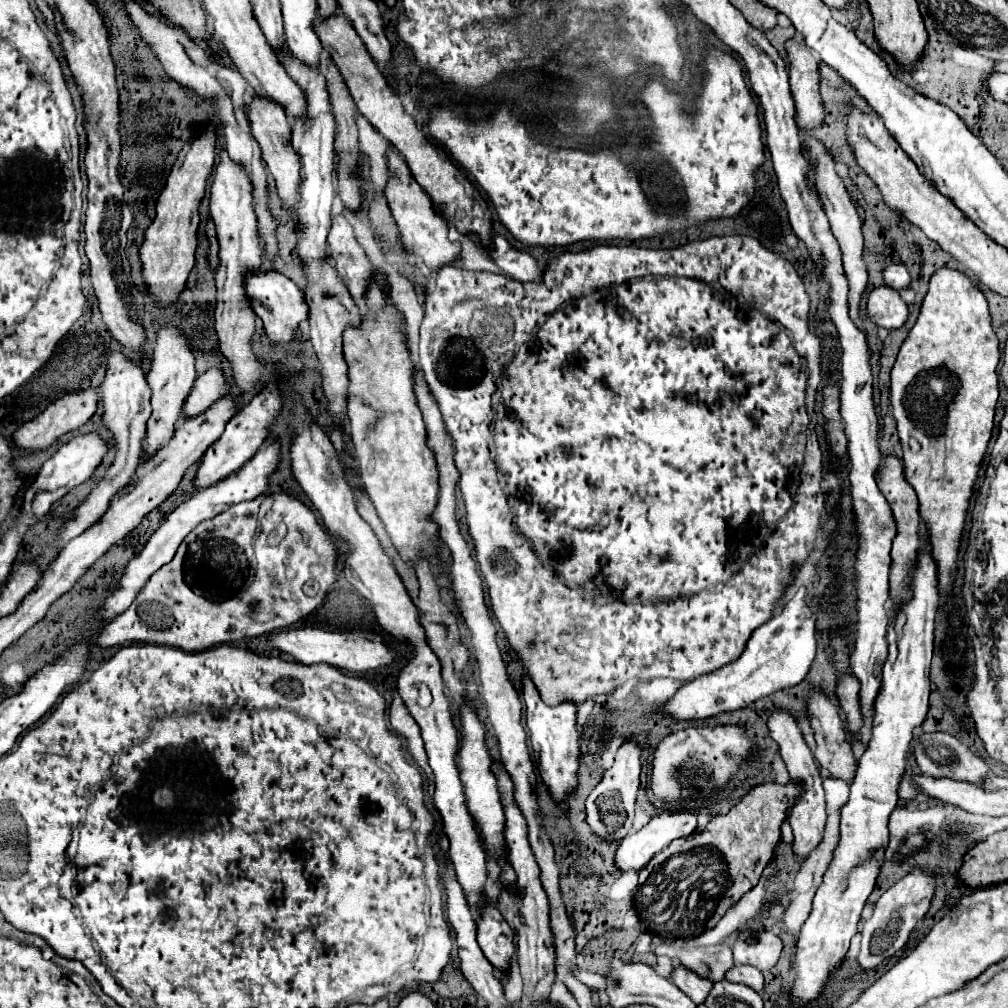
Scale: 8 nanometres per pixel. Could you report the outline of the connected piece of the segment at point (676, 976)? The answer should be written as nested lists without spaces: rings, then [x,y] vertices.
[[[678,968],[672,972],[672,982],[686,994],[690,996],[690,1000],[694,1004],[704,1004],[704,1000],[708,998],[708,992],[712,990],[712,982],[704,980],[700,976],[696,976],[696,972],[686,970],[686,968]]]

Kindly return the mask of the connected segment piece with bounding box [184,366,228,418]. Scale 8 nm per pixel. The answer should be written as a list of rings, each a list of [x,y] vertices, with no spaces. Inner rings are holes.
[[[218,366],[208,368],[194,382],[194,388],[184,404],[184,418],[194,418],[202,414],[210,404],[214,404],[218,398],[228,394],[226,388],[228,388],[228,380],[224,376],[224,370]]]

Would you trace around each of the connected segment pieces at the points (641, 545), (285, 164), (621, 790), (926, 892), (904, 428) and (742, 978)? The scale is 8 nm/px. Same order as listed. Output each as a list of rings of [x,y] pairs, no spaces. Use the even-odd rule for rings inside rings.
[[[742,235],[710,237],[705,240],[690,242],[686,248],[646,249],[636,248],[636,246],[594,246],[594,248],[590,248],[590,250],[582,250],[582,252],[564,252],[564,254],[552,258],[552,260],[544,266],[544,272],[542,272],[542,280],[540,280],[540,282],[518,282],[518,280],[512,280],[512,278],[508,278],[508,276],[504,276],[504,274],[494,274],[494,272],[470,272],[470,270],[462,270],[462,268],[456,268],[456,266],[450,266],[450,264],[442,266],[442,268],[438,270],[436,288],[426,294],[426,302],[424,302],[424,320],[422,320],[422,326],[420,326],[420,360],[418,360],[418,366],[420,366],[424,373],[424,379],[428,384],[428,388],[430,388],[430,392],[432,392],[432,396],[434,396],[436,402],[438,402],[438,408],[440,408],[440,412],[442,412],[442,420],[444,420],[446,432],[450,434],[450,438],[452,438],[452,442],[454,442],[454,448],[456,448],[454,464],[456,464],[458,470],[462,468],[462,470],[460,470],[462,474],[460,474],[460,482],[458,482],[458,484],[460,484],[460,490],[462,490],[462,496],[464,496],[464,502],[466,502],[466,510],[468,510],[466,522],[468,522],[470,538],[472,538],[472,542],[474,542],[476,562],[480,564],[482,576],[484,576],[484,580],[486,580],[486,584],[488,584],[490,612],[494,614],[494,618],[496,618],[498,624],[502,626],[502,630],[504,630],[504,634],[506,634],[506,638],[508,638],[512,650],[516,652],[516,656],[520,658],[520,662],[522,662],[522,666],[524,666],[526,676],[536,684],[536,690],[540,692],[540,698],[542,698],[548,706],[558,706],[558,704],[562,704],[562,702],[582,704],[582,702],[588,700],[588,698],[596,698],[596,696],[602,696],[602,694],[608,696],[608,694],[612,694],[616,688],[620,688],[624,682],[628,682],[628,680],[632,680],[632,678],[642,680],[642,682],[650,682],[650,680],[656,680],[656,678],[694,680],[694,678],[698,678],[698,676],[704,676],[704,674],[708,674],[708,672],[714,672],[714,670],[722,668],[724,664],[730,664],[732,660],[736,660],[736,648],[744,648],[746,642],[748,642],[748,638],[752,636],[752,632],[754,632],[758,626],[766,624],[766,622],[774,616],[774,612],[776,612],[780,600],[786,596],[788,586],[790,586],[790,582],[794,580],[794,570],[800,570],[800,566],[810,558],[810,554],[812,554],[812,550],[814,550],[816,534],[818,534],[818,530],[820,530],[820,512],[824,510],[826,498],[828,498],[828,494],[822,492],[822,486],[820,486],[822,480],[824,480],[824,476],[822,476],[822,474],[824,474],[824,462],[822,462],[820,444],[818,444],[818,442],[808,442],[808,430],[810,430],[810,416],[808,416],[808,412],[810,412],[812,416],[816,416],[816,410],[814,410],[814,408],[816,408],[816,402],[810,402],[810,397],[816,396],[822,381],[820,336],[818,336],[816,330],[810,328],[808,314],[810,314],[810,298],[808,298],[808,292],[806,292],[804,280],[798,276],[798,272],[794,270],[794,266],[792,266],[788,260],[784,260],[778,252],[774,252],[774,250],[762,246],[756,238]],[[666,274],[668,274],[668,276],[670,276],[670,274],[672,274],[672,276],[688,276],[688,278],[692,278],[692,280],[688,280],[688,278],[654,278],[654,276],[666,276]],[[708,284],[716,284],[718,290],[712,288],[712,286],[708,286]],[[751,301],[754,302],[756,306],[748,304],[748,302]],[[778,322],[792,332],[792,340],[794,340],[794,346],[798,348],[798,352],[796,352],[796,348],[792,346],[790,336],[786,334],[786,330],[784,330]],[[436,368],[442,368],[442,382],[438,379]],[[498,376],[502,376],[502,392],[500,392],[500,402],[498,402],[498,408],[496,408],[496,416],[494,416],[494,420],[492,420],[490,396],[492,396],[494,390],[496,390],[496,380],[498,380]],[[492,432],[494,432],[494,448],[496,448],[496,458],[494,458],[494,460],[496,460],[496,466],[494,466],[492,454],[490,454]],[[496,468],[498,468],[500,476],[504,476],[504,490],[502,490],[498,478],[496,478]],[[500,504],[512,504],[510,510],[512,510],[514,514],[500,518]],[[668,594],[672,594],[672,600],[674,600],[676,596],[692,596],[692,598],[680,598],[680,600],[670,602],[670,600],[668,600]],[[564,632],[572,636],[572,642],[562,642],[562,640],[560,640],[560,634],[564,634]]]
[[[258,94],[252,96],[252,102],[244,106],[248,122],[250,122],[250,130],[254,140],[260,144],[262,148],[262,160],[268,166],[268,172],[274,176],[276,186],[278,186],[278,194],[282,196],[286,208],[290,208],[296,202],[296,182],[300,182],[300,160],[290,144],[290,122],[288,116],[282,108],[282,104],[276,104],[270,98],[262,98]]]
[[[624,742],[616,752],[616,762],[604,772],[600,784],[586,798],[586,822],[592,832],[608,844],[618,844],[628,836],[634,822],[634,802],[640,786],[640,748],[636,742]]]
[[[912,870],[910,874],[906,874],[900,882],[896,882],[892,888],[888,888],[880,896],[880,900],[874,906],[872,918],[864,922],[864,928],[860,932],[862,946],[860,946],[860,954],[858,954],[858,964],[864,972],[880,966],[886,958],[890,958],[894,952],[898,952],[908,942],[910,932],[928,912],[932,894],[934,894],[932,876],[928,876],[924,870]]]
[[[952,268],[938,270],[930,278],[930,290],[922,302],[920,316],[894,362],[890,378],[890,402],[898,422],[904,476],[918,496],[918,514],[930,536],[930,554],[938,568],[936,578],[940,594],[952,594],[952,584],[958,574],[958,550],[966,514],[994,428],[994,408],[1000,394],[998,364],[1000,348],[990,326],[986,296],[962,272]]]
[[[734,966],[732,972],[728,972],[726,980],[746,984],[756,992],[764,990],[764,976],[762,976],[762,972],[758,968],[752,968],[752,966]]]

